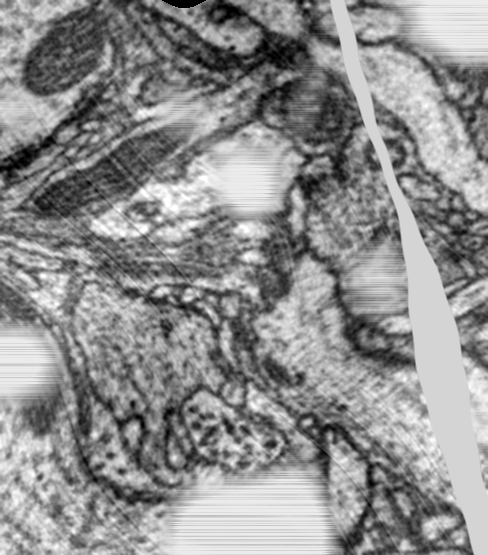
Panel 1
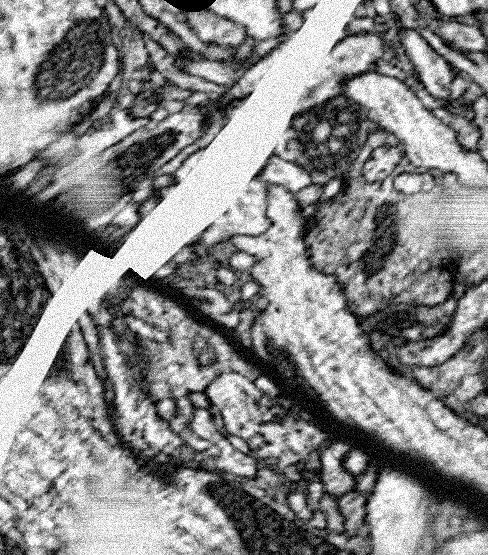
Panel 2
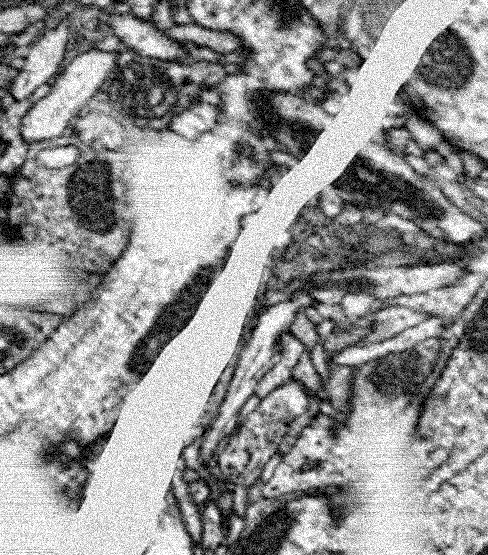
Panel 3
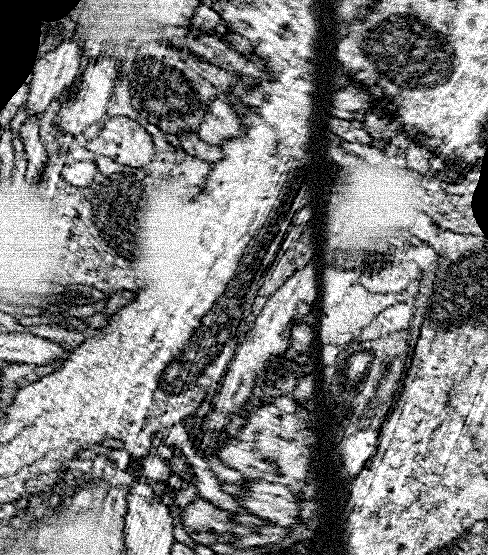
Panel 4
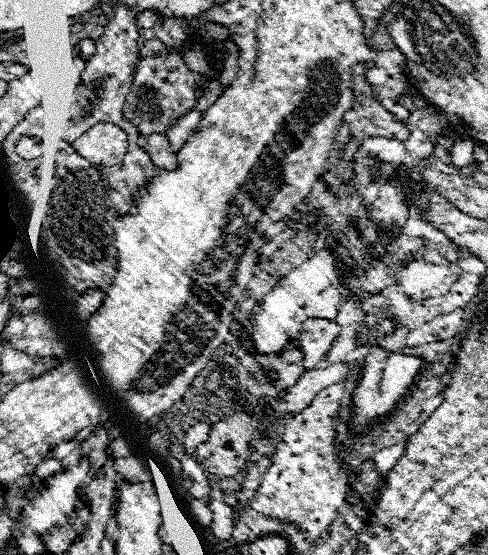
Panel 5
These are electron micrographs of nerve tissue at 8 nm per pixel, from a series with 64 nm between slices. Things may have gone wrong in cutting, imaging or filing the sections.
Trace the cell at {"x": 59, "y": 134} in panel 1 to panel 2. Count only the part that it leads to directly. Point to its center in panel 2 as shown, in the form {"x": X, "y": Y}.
{"x": 57, "y": 150}

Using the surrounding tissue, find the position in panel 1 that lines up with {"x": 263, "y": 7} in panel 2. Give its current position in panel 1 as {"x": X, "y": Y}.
{"x": 273, "y": 0}

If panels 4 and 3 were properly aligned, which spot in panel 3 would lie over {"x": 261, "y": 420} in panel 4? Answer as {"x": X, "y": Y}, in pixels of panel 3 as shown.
{"x": 250, "y": 423}

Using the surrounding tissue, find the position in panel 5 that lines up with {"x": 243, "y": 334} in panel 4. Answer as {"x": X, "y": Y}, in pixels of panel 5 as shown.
{"x": 223, "y": 339}

